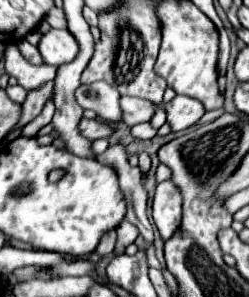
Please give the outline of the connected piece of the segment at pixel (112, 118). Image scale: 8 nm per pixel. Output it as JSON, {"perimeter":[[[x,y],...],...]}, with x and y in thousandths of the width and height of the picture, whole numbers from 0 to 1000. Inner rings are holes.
{"perimeter":[[[378,276],[305,303],[305,337],[337,370],[378,370],[410,411],[442,424],[490,411],[482,316],[434,276]]]}

